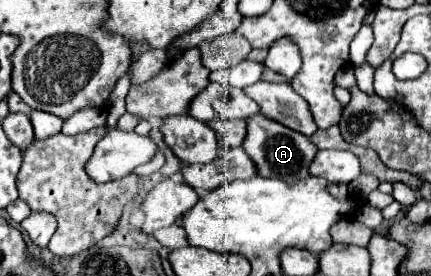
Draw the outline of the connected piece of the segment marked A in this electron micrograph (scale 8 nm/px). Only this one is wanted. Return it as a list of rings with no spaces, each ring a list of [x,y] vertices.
[[[256,113],[256,117],[246,119],[246,137],[244,137],[242,147],[248,153],[248,157],[254,161],[256,173],[260,177],[276,177],[280,181],[288,181],[288,185],[290,183],[294,185],[296,181],[310,177],[308,167],[318,151],[316,145],[308,137],[280,125],[278,121],[264,117],[262,113]]]

